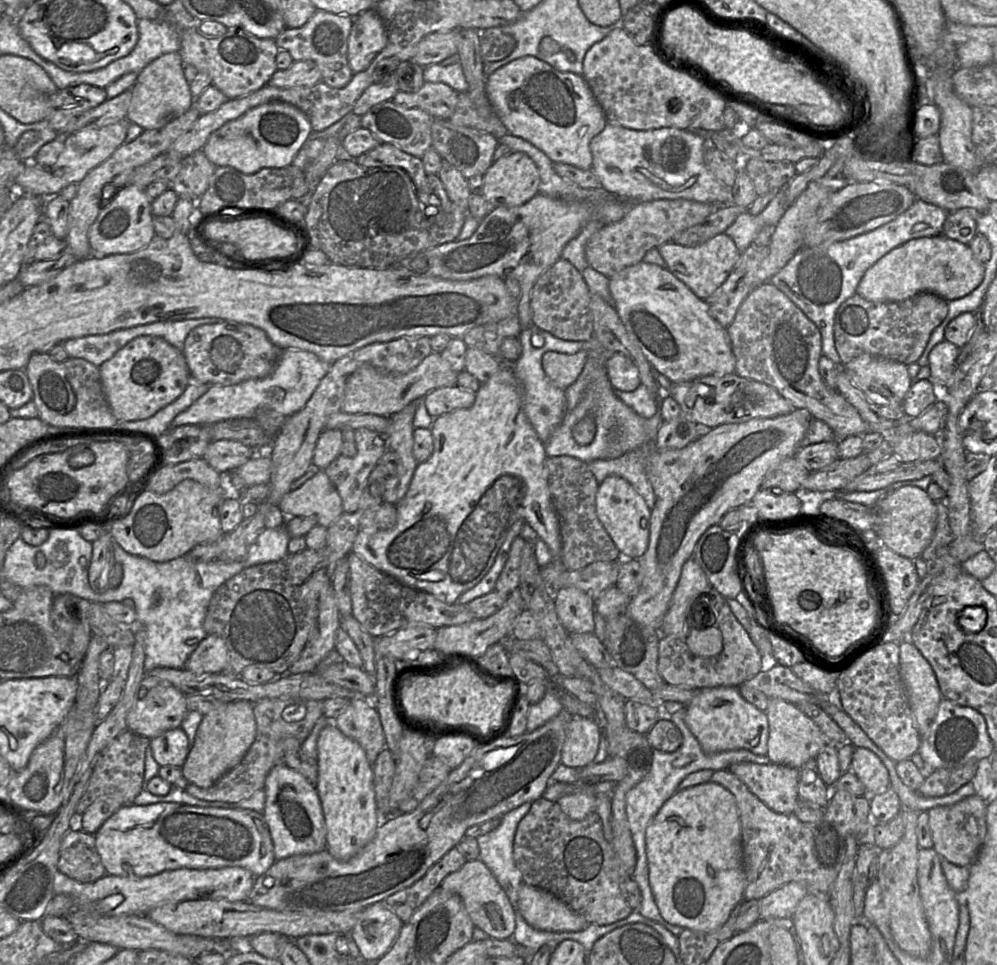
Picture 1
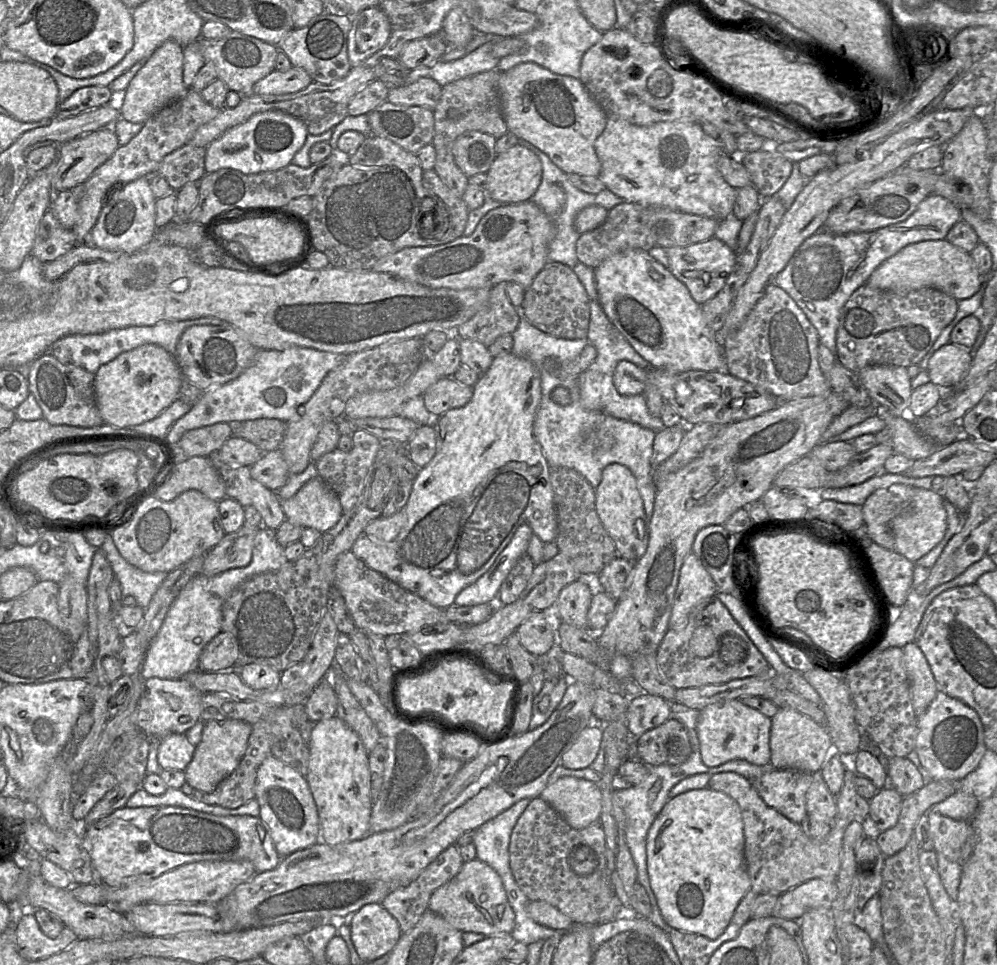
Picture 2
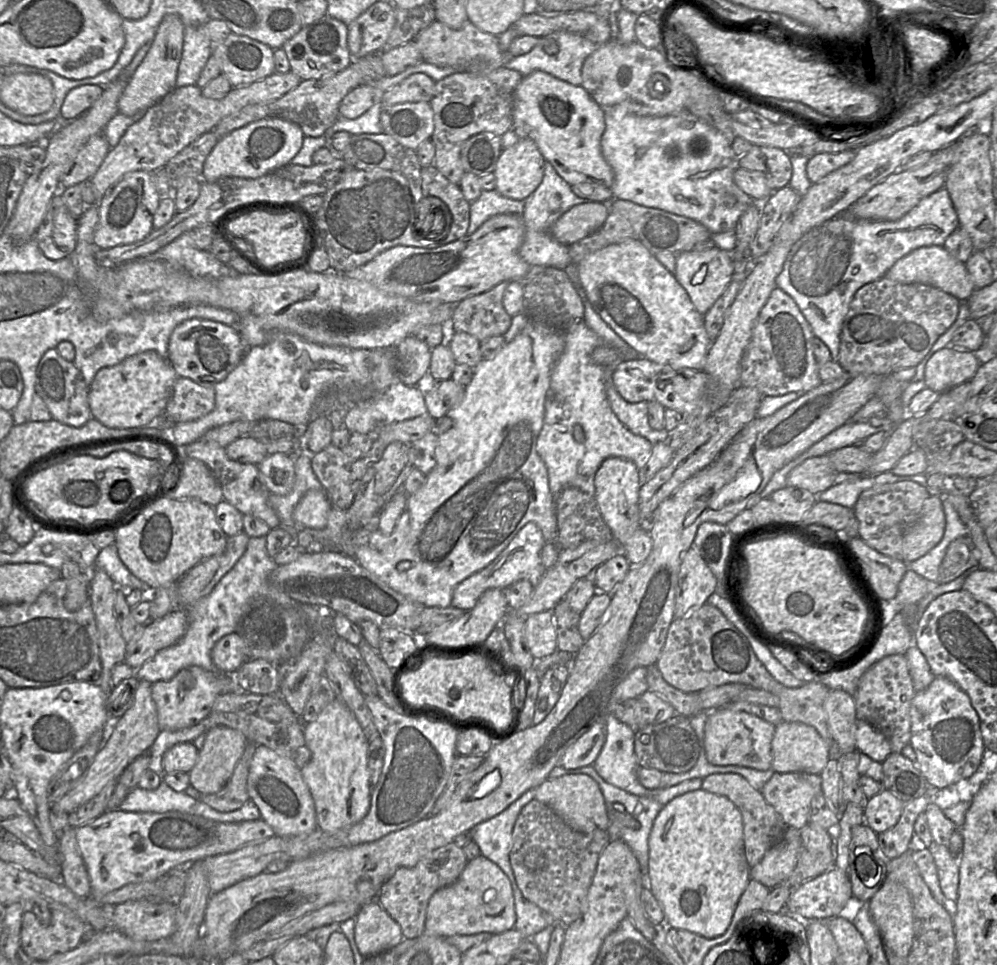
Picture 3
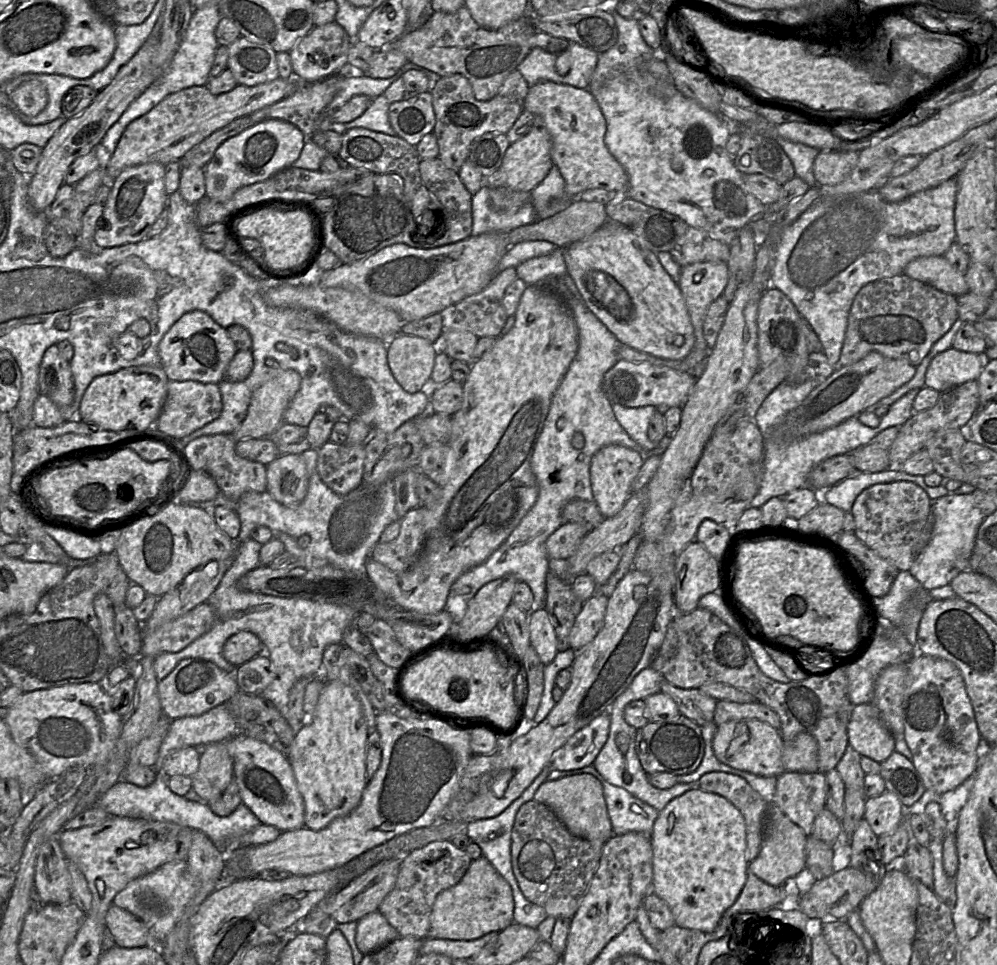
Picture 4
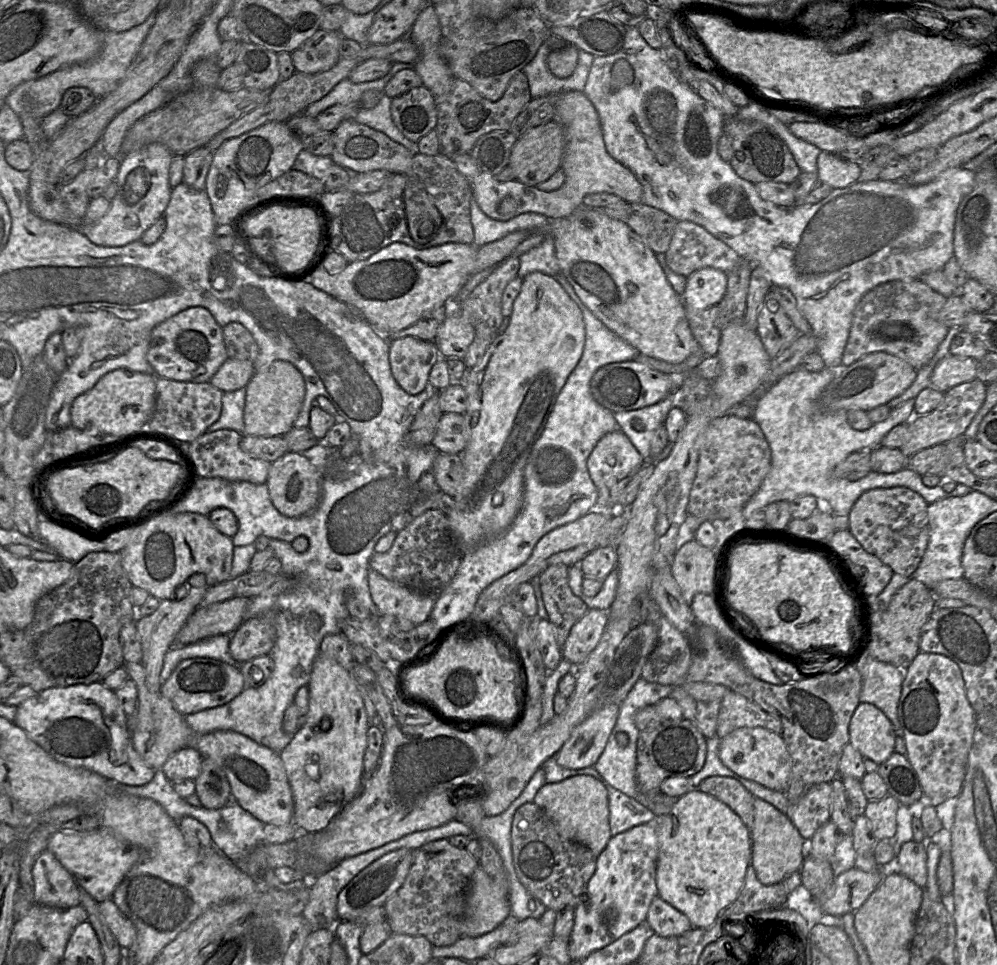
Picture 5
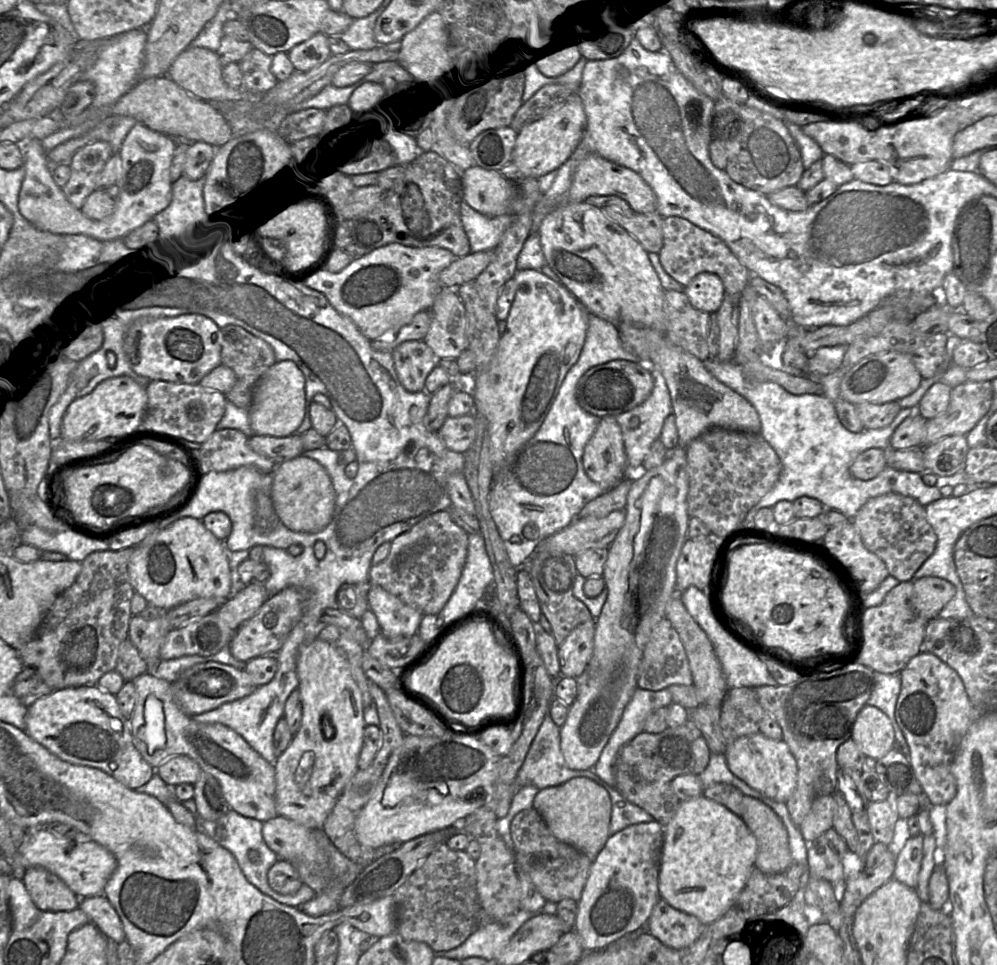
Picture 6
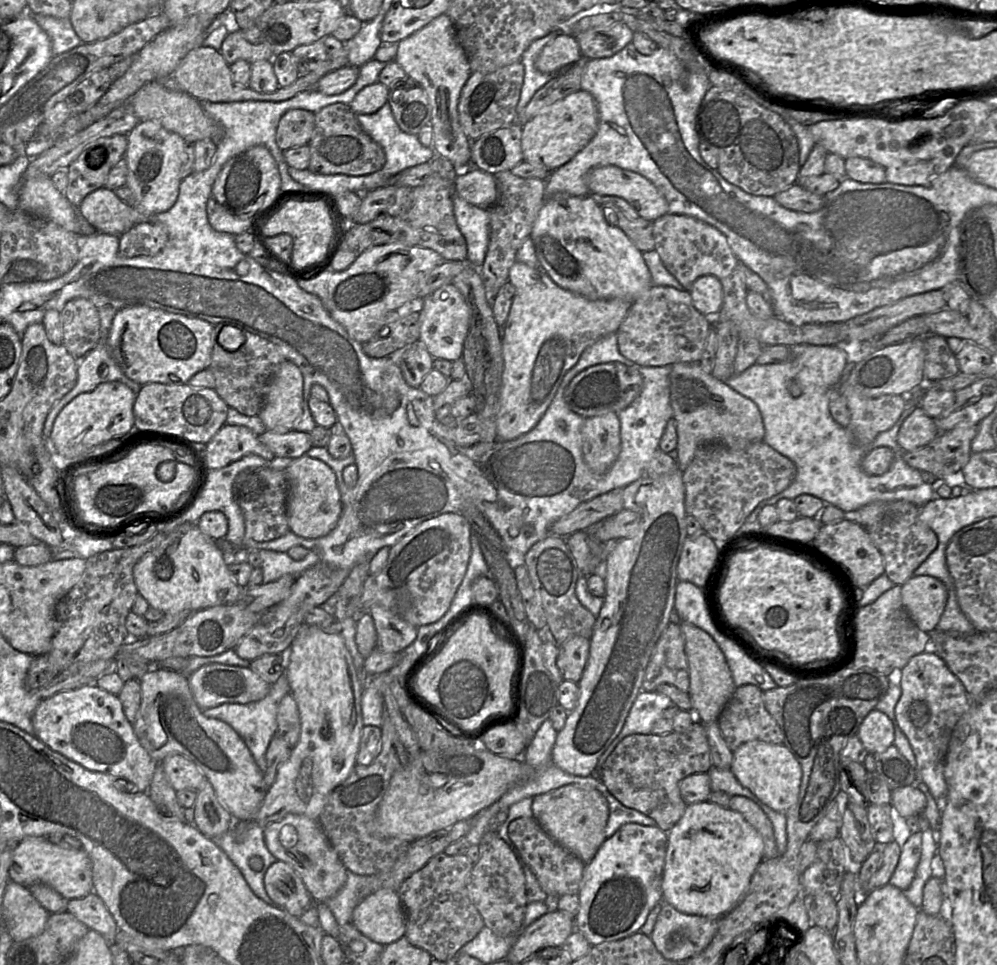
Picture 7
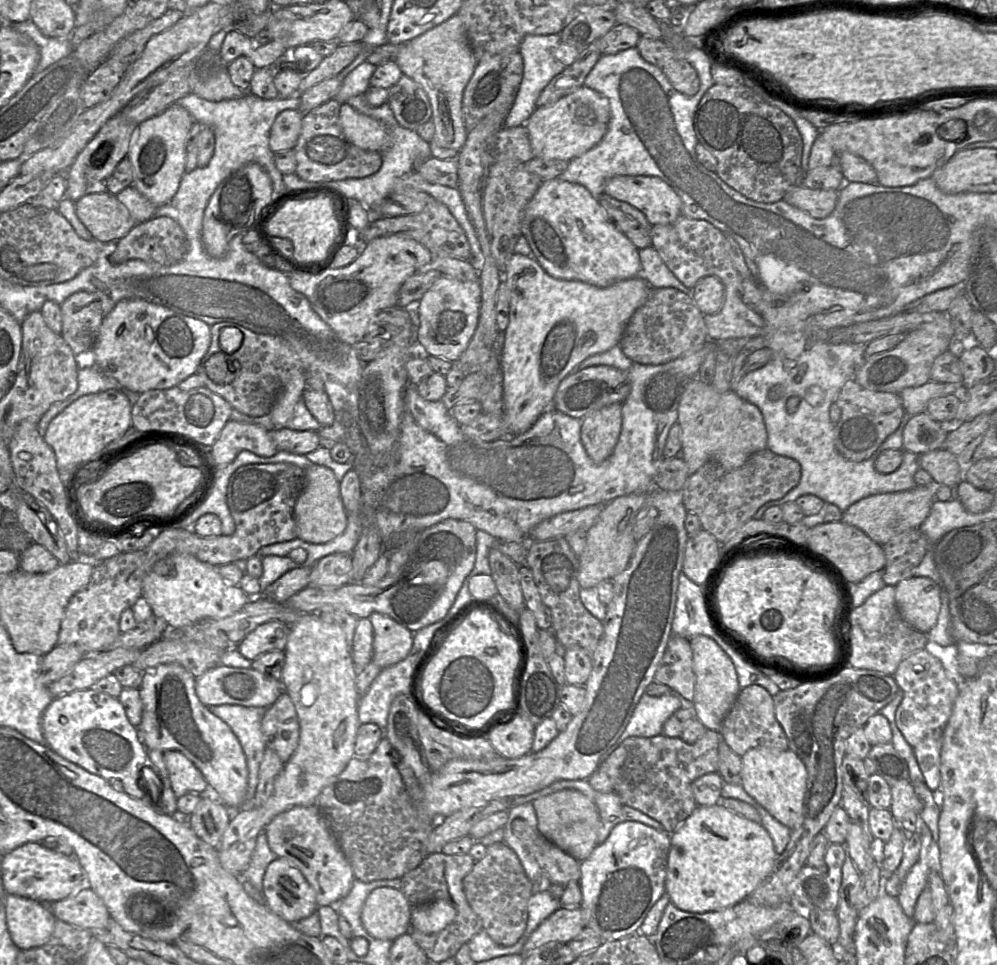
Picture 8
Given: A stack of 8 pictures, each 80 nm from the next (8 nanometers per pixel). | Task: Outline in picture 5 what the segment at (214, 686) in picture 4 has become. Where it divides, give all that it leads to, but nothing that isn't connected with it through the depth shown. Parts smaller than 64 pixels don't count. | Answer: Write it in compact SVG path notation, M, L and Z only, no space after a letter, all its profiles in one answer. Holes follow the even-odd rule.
M190 658L182 661L170 678L162 683L161 693L183 716L228 703L246 688L240 669L212 658Z

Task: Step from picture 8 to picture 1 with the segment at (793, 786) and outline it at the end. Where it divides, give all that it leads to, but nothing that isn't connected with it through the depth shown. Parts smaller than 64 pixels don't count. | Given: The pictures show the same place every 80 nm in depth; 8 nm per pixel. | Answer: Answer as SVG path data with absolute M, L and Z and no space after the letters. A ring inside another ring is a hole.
M719 686L701 691L686 705L685 723L706 754L746 749L767 755L769 724L765 712L747 702L738 687Z

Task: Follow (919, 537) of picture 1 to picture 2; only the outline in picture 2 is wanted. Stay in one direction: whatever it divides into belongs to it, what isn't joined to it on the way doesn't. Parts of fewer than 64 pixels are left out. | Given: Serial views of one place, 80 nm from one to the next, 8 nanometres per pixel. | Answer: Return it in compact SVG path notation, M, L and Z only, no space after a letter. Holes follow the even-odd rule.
M917 487L908 507L890 522L890 530L894 538L893 551L915 563L943 539L946 528L947 515L944 508L944 497L932 490Z

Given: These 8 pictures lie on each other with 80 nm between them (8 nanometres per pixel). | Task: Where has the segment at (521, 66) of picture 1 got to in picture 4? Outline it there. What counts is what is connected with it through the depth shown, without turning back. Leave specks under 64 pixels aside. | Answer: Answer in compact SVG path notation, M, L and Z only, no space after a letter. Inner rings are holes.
M551 81L529 87L524 110L539 115L552 140L551 158L565 180L565 197L559 202L572 203L579 195L593 188L626 195L629 186L624 167L609 152L604 142L606 121L596 99L588 89Z

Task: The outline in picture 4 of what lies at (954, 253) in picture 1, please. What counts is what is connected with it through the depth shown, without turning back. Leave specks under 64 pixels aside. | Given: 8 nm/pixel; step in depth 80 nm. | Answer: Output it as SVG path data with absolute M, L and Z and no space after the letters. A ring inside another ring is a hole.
M944 256L916 258L905 267L903 274L953 296L969 292L965 275L956 270Z

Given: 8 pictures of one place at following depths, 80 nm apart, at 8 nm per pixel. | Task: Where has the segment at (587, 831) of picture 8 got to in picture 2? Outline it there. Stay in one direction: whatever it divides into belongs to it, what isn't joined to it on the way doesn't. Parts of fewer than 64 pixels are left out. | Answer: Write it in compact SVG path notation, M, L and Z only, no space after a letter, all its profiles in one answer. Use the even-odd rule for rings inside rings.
M564 776L549 783L539 797L574 829L583 829L599 821L602 794L597 784L590 780Z

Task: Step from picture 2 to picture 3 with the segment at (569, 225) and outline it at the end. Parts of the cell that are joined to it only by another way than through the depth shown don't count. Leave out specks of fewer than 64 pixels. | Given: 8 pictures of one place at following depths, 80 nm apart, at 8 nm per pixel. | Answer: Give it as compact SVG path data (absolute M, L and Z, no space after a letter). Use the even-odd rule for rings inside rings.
M546 161L544 177L541 184L524 201L523 220L526 227L526 234L519 249L519 254L522 259L531 266L553 266L560 269L564 269L572 263L569 246L556 241L550 235L550 228L567 210L586 201L588 200L575 195L572 186L557 173L550 162Z

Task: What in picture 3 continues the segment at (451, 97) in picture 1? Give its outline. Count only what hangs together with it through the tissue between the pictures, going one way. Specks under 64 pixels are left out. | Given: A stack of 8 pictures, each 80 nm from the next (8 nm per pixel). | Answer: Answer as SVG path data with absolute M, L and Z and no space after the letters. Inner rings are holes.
M414 73L385 91L383 103L393 105L405 102L430 102L435 92L435 84L436 81L427 74Z

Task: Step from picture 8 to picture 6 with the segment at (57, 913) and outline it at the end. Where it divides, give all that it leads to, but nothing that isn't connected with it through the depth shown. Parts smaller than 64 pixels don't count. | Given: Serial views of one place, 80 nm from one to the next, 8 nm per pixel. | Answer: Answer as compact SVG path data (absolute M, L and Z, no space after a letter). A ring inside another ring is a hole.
M98 895L83 898L80 900L78 908L84 911L90 922L93 923L107 939L115 941L116 943L121 943L126 940L121 919L105 896Z

